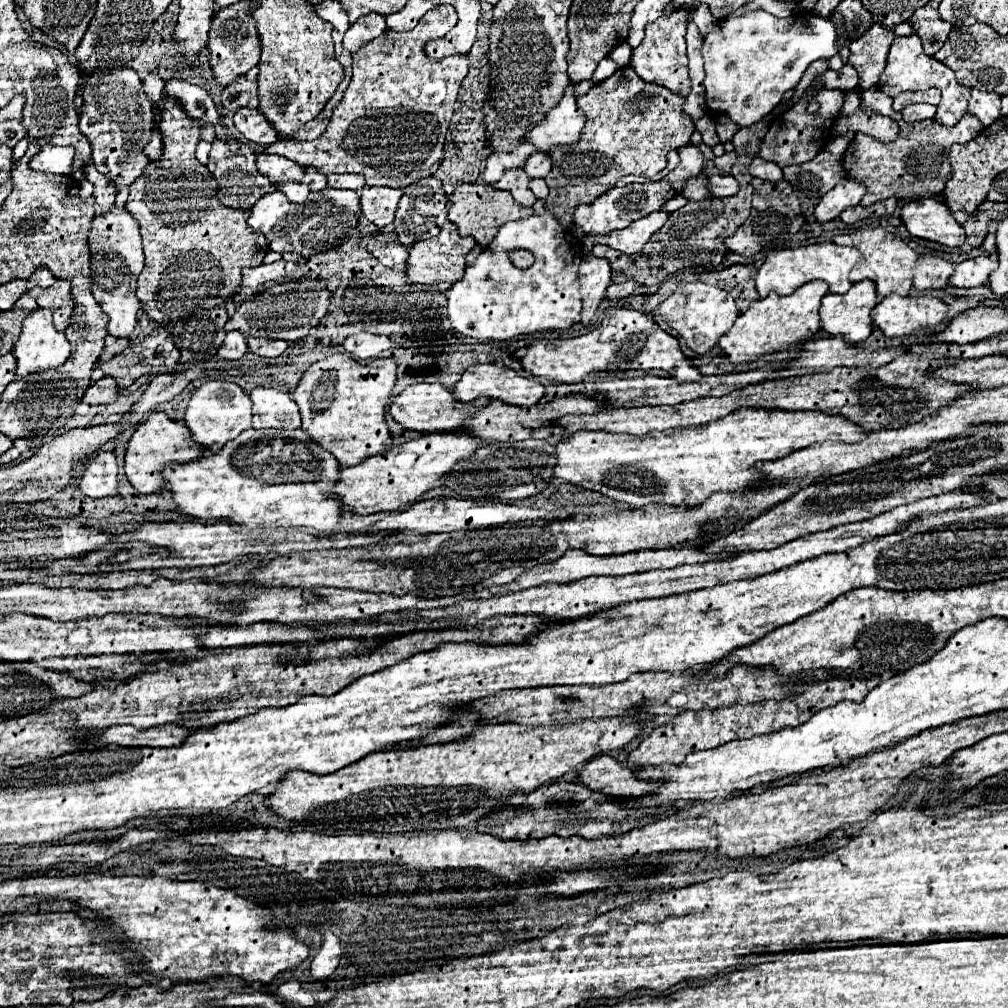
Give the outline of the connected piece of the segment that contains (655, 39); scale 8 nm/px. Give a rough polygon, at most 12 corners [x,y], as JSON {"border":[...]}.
{"border":[[687,10],[647,26],[629,66],[641,80],[691,92]]}

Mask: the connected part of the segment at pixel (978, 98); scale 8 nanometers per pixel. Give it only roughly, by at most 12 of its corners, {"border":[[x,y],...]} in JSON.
{"border":[[971,90],[967,112],[985,126],[999,118],[1001,96]]}

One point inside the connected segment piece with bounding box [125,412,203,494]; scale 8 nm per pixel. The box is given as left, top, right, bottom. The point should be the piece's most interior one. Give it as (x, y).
(158, 441)

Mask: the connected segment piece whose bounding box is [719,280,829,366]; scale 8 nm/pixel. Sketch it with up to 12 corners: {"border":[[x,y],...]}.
{"border":[[827,282],[753,302],[719,340],[733,366],[821,330]]}

